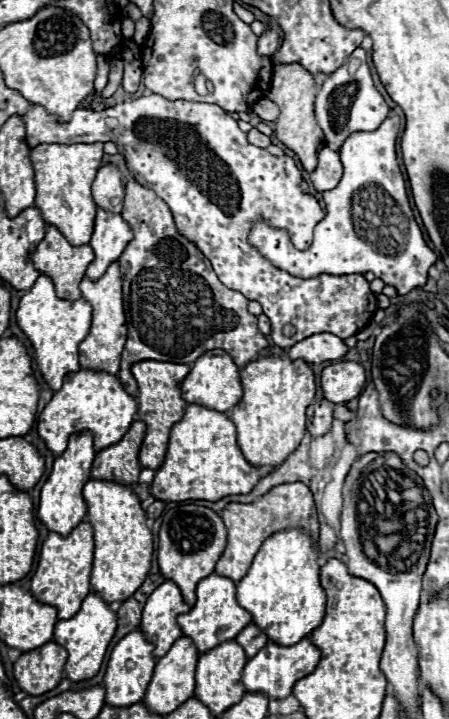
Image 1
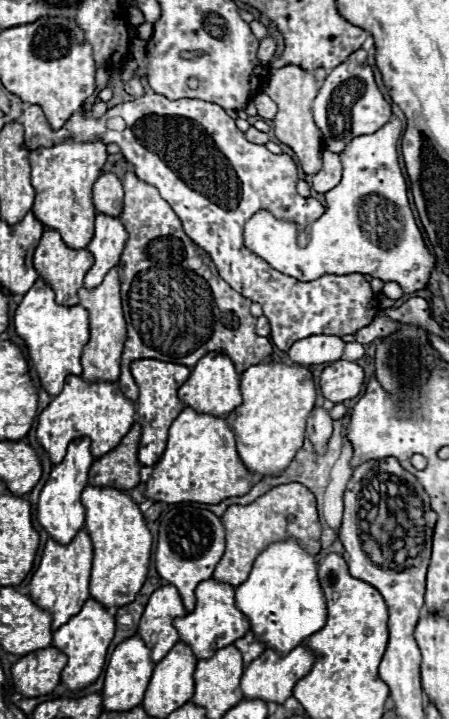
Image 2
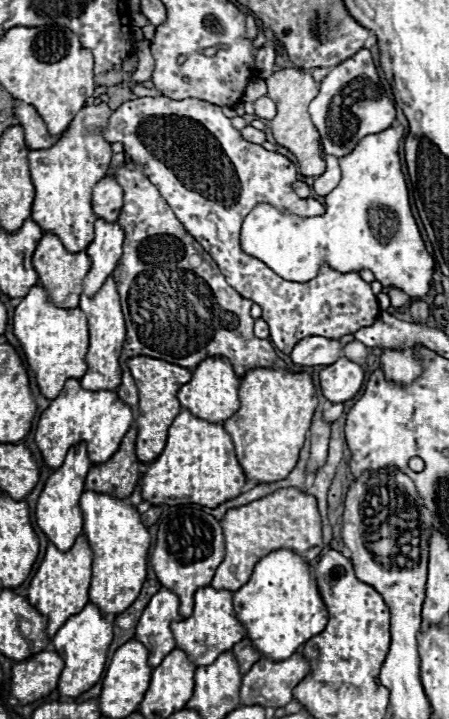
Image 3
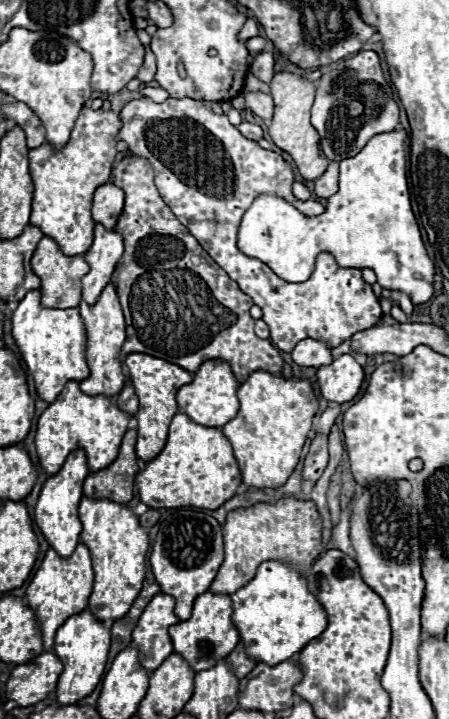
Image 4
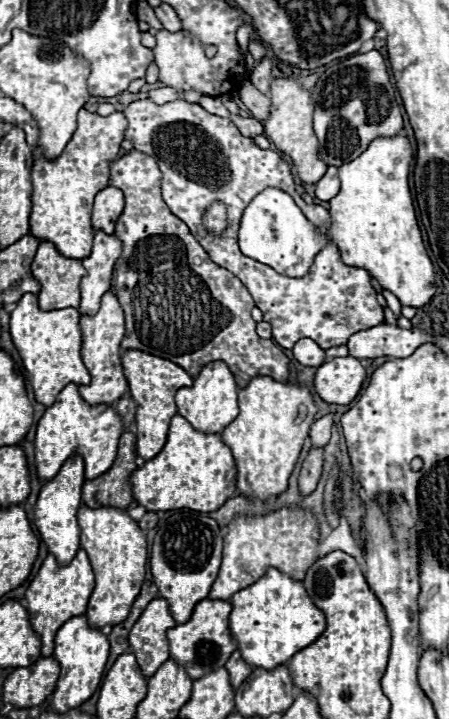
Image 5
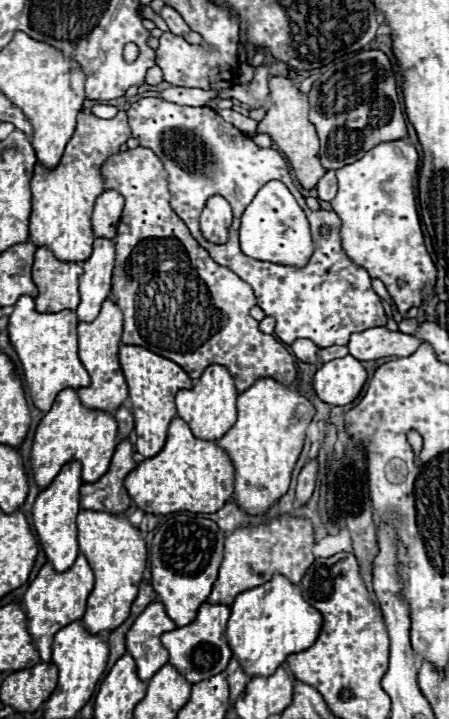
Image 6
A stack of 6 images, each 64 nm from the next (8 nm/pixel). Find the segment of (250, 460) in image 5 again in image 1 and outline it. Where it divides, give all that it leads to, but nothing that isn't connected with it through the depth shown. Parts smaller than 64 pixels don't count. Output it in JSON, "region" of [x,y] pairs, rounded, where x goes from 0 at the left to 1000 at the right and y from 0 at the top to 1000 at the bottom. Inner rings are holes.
{"region":[[[588,495],[535,515],[543,551],[517,570],[530,598],[530,620],[566,648],[619,648],[668,618],[682,598],[682,567],[699,556],[699,517],[677,501]]]}

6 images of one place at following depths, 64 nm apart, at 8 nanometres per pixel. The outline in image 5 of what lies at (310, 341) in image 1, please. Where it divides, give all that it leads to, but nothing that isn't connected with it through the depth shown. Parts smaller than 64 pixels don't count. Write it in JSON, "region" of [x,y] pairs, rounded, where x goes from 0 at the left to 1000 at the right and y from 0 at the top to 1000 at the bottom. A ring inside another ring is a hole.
{"region":[[[677,470],[677,473],[659,476],[655,484],[650,484],[650,492],[677,509],[717,509],[726,503],[726,487],[713,484],[690,470]]]}

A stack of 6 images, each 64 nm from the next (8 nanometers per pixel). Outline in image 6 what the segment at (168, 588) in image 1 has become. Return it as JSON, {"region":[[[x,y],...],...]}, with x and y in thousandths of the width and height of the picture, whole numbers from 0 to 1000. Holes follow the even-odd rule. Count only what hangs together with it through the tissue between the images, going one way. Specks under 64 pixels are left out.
{"region":[[[339,837],[303,860],[290,879],[281,882],[285,910],[298,912],[307,926],[307,940],[321,949],[334,946],[374,921],[374,904],[361,898],[356,885],[388,873],[392,868],[374,860],[365,840]]]}

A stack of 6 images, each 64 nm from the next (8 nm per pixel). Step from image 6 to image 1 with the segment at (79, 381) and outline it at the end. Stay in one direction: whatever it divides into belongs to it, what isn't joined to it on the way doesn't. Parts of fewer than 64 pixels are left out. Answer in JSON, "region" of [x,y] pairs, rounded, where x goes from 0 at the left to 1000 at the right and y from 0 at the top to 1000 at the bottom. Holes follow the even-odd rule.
{"region":[[[94,381],[80,395],[49,412],[36,431],[36,445],[53,465],[67,470],[80,492],[80,509],[116,542],[134,542],[143,526],[156,517],[178,515],[174,478],[187,473],[187,465],[196,465],[200,439],[205,426],[187,414],[174,414],[165,420],[134,417],[120,406],[111,384],[102,381]]]}

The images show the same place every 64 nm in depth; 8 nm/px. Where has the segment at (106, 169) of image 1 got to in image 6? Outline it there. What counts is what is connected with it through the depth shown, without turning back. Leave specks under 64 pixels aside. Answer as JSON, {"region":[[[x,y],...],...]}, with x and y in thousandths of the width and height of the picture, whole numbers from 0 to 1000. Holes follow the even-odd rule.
{"region":[[[232,264],[209,284],[205,295],[205,317],[209,328],[218,331],[254,331],[258,328],[258,309],[272,300],[276,275],[258,264]]]}

